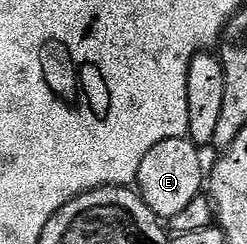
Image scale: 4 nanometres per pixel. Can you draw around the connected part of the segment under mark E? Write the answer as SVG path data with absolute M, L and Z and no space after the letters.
M188 137L166 139L158 143L158 147L150 150L150 155L142 159L142 167L138 171L135 184L138 186L140 198L161 219L170 219L184 210L195 197L201 196L206 185L206 165L200 158L201 146L193 143Z

